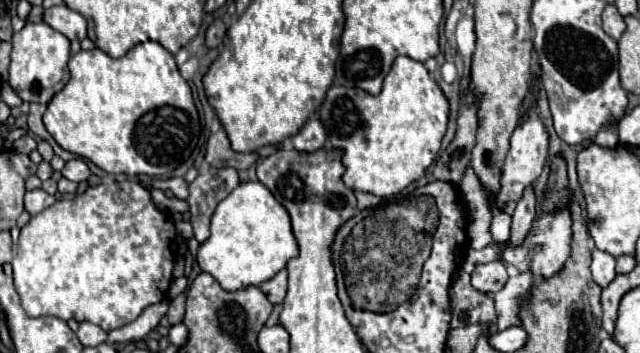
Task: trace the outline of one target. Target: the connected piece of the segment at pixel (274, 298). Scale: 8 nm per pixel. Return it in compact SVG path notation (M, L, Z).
M281 269L273 279L265 281L259 285L259 289L267 295L267 299L275 303L283 303L285 293L287 293L287 269Z

